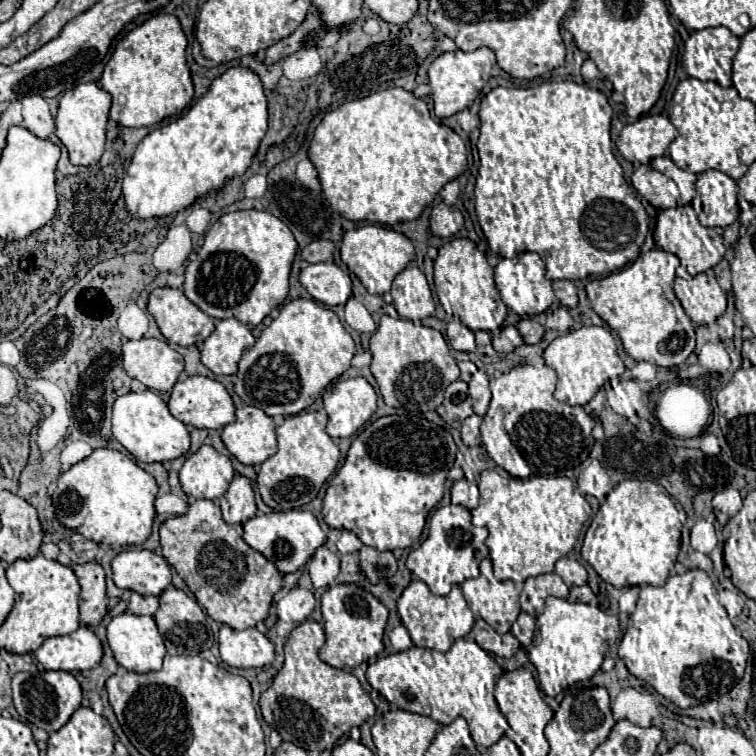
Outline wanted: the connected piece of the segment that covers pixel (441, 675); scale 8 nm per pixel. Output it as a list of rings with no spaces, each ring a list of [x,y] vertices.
[[[460,638],[446,652],[412,646],[410,650],[378,658],[368,666],[366,680],[390,704],[430,716],[438,724],[450,724],[458,716],[466,718],[474,742],[488,748],[508,730],[508,722],[494,698],[494,686],[502,674],[504,670],[488,652],[474,640]]]

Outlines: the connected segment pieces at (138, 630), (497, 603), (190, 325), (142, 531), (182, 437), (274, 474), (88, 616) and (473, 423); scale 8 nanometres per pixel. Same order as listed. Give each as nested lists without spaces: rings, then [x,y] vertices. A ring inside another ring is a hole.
[[[124,612],[120,616],[114,616],[108,624],[108,644],[114,652],[114,658],[120,666],[132,672],[152,672],[162,668],[162,658],[166,654],[162,636],[156,628],[156,622],[152,616],[136,616],[132,612]]]
[[[490,558],[480,562],[478,578],[462,582],[462,592],[470,610],[500,634],[506,634],[520,614],[520,586],[512,580],[496,580]]]
[[[154,288],[148,296],[148,312],[170,344],[190,346],[206,340],[214,330],[214,318],[192,304],[180,288]]]
[[[98,448],[88,458],[62,472],[52,492],[56,518],[62,526],[84,534],[96,544],[144,544],[154,522],[156,480],[122,452]]]
[[[152,390],[128,392],[114,402],[112,434],[140,462],[168,462],[184,456],[190,448],[186,426],[168,412],[164,400]]]
[[[300,412],[288,416],[282,426],[278,426],[278,452],[262,462],[258,472],[258,490],[266,506],[274,510],[292,510],[308,504],[316,498],[322,484],[336,470],[340,460],[340,450],[336,442],[326,434],[326,412]]]
[[[88,562],[82,566],[72,566],[76,572],[82,592],[79,596],[80,625],[96,628],[106,614],[106,582],[100,564]]]
[[[472,414],[470,418],[466,418],[462,422],[460,434],[462,434],[462,442],[466,446],[478,446],[482,442],[482,438],[480,438],[480,424],[482,424],[482,416],[478,416],[478,414]]]

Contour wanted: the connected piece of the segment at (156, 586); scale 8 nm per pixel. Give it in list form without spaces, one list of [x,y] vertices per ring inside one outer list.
[[[122,550],[112,560],[112,580],[118,588],[160,596],[170,586],[172,572],[164,556],[156,552]]]

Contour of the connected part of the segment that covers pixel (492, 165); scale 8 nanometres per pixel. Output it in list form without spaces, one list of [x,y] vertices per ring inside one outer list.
[[[570,80],[560,82],[544,82],[534,88],[492,88],[480,102],[480,138],[477,148],[480,154],[480,168],[478,168],[478,180],[476,180],[476,214],[478,222],[482,226],[482,232],[488,240],[488,246],[494,254],[500,254],[504,258],[514,258],[522,252],[536,252],[544,264],[550,280],[584,280],[590,276],[602,276],[610,274],[640,254],[640,246],[644,244],[644,236],[648,232],[648,214],[636,194],[636,190],[624,180],[622,166],[614,158],[612,152],[612,140],[610,140],[610,120],[612,120],[612,108],[606,100],[606,96],[590,88],[588,84],[576,84]]]

